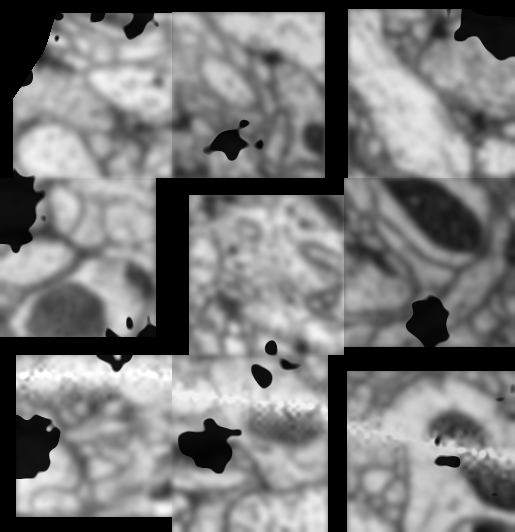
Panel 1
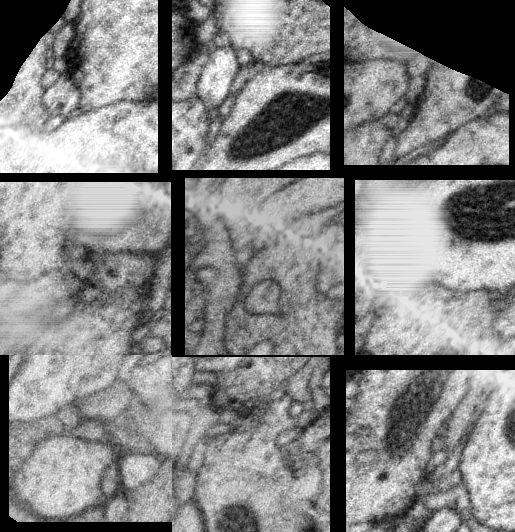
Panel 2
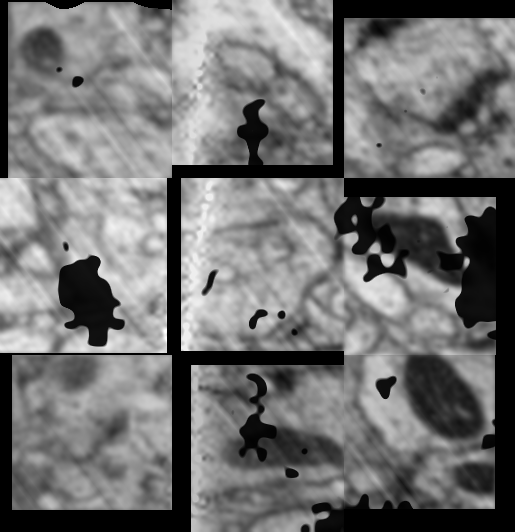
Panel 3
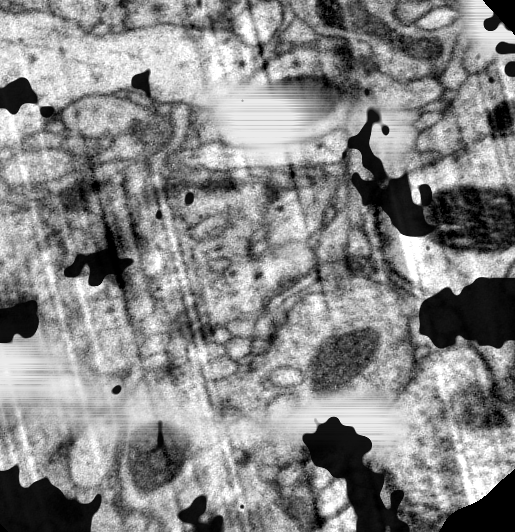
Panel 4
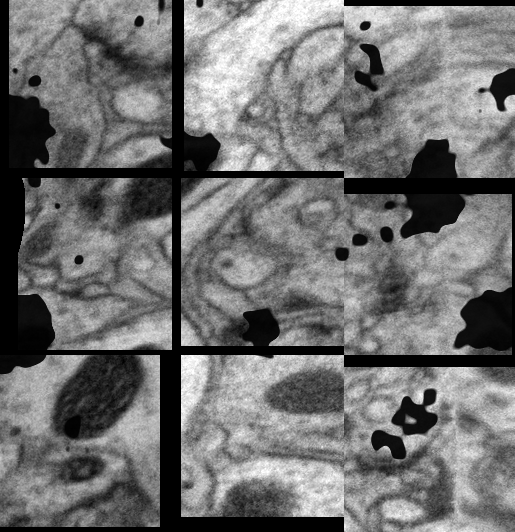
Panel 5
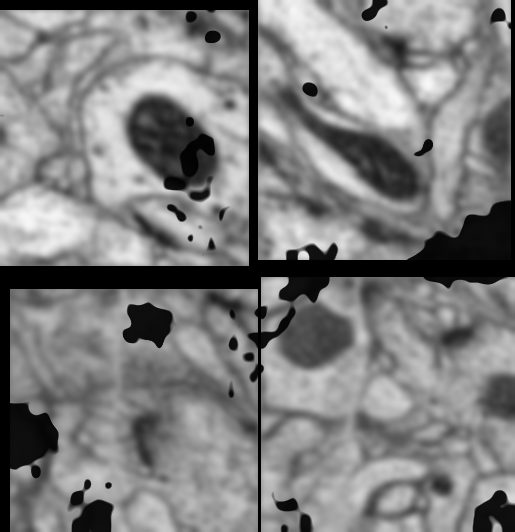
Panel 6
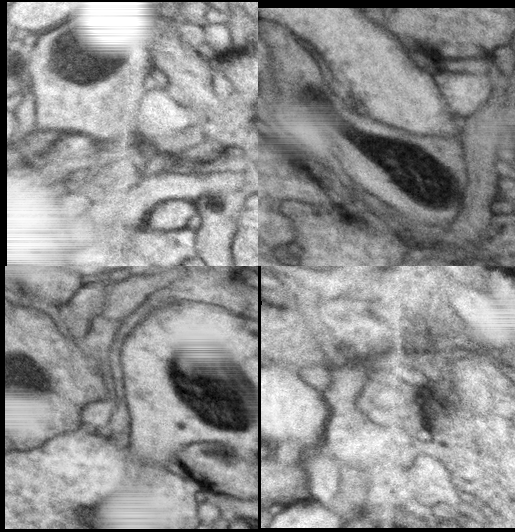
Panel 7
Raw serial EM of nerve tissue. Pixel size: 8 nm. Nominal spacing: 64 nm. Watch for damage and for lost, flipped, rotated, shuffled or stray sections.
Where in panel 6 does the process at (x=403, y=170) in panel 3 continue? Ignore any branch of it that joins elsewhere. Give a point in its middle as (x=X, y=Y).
(x=432, y=85)

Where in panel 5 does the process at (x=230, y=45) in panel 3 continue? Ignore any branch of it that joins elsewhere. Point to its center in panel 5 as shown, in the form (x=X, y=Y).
(x=319, y=49)

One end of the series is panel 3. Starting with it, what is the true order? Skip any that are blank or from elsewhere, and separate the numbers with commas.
3, 2, 5, 4, 1, 7, 6

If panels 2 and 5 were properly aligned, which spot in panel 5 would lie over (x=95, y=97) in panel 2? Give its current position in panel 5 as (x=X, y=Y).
(x=223, y=15)

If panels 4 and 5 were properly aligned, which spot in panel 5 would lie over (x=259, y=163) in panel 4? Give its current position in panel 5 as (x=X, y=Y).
(x=233, y=199)

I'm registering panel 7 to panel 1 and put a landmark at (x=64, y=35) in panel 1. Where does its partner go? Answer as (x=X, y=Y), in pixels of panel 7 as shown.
(x=270, y=275)

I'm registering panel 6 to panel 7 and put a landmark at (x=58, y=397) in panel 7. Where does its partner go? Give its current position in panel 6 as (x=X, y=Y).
(x=16, y=152)

